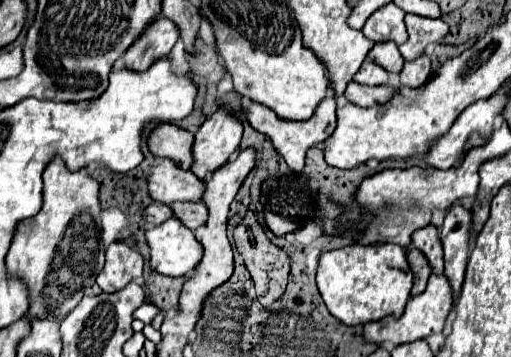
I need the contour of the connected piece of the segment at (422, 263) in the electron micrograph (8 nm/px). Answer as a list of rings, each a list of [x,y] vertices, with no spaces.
[[[410,248],[408,250],[408,260],[410,260],[410,268],[414,272],[414,286],[412,286],[412,294],[420,294],[426,288],[426,282],[432,274],[430,262],[426,260],[424,252],[420,252],[418,248]]]

